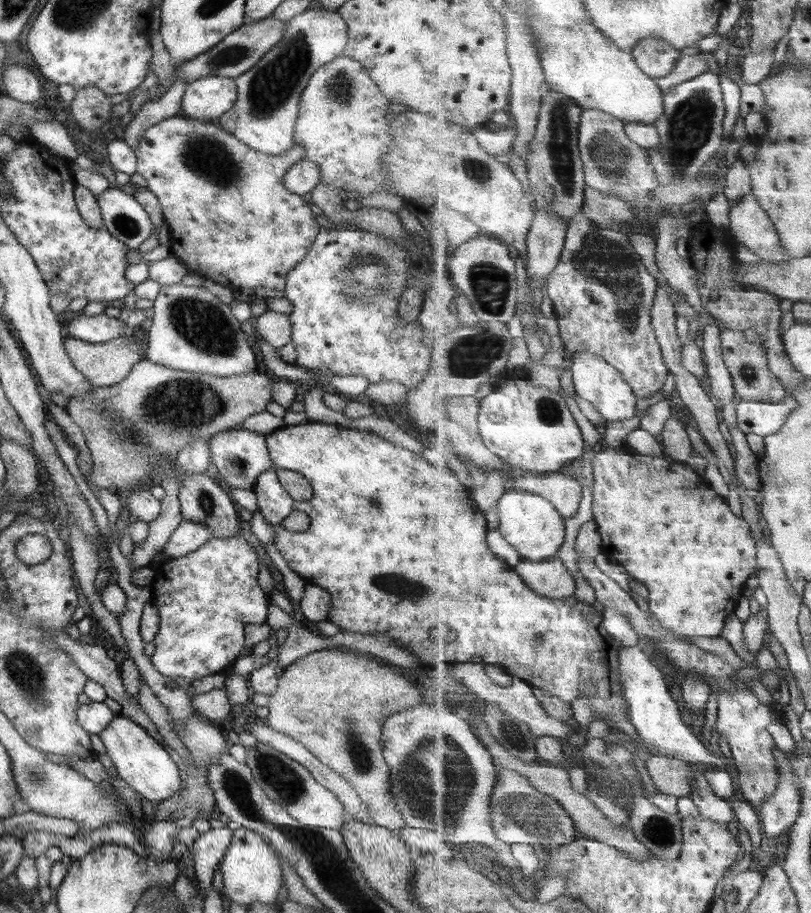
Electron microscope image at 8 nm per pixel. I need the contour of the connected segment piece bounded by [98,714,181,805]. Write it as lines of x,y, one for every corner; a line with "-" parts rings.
115,714
113,720
99,732
98,736
119,778
149,803
161,803
180,790
180,778
174,762
153,737
131,720
121,714

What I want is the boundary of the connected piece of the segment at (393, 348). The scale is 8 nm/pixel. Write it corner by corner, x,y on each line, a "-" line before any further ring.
334,226
328,229
321,228
315,239
311,242
310,248
307,250
303,260
299,261
286,274
283,294
285,294
285,300
291,303
292,312
288,315
288,318
291,324
290,343
296,352
296,359
293,363
298,368
328,370
331,375
335,376
362,376
367,380
368,384
394,380
402,384
408,392
425,378
426,372
430,367
430,352
432,349
431,335
422,331
415,321
409,322
409,324
401,324
399,318
397,318
399,296
409,286
408,277
410,276
410,269
413,269
413,266
417,263
413,258
413,254
405,250
401,245
395,245
389,239
383,239
382,236
373,233
357,228
355,230

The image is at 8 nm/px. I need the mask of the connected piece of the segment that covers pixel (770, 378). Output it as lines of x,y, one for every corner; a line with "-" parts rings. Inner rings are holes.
724,328
722,330
722,353
726,365
732,374
737,396
743,401
757,401
779,404
788,396
788,389
773,374
768,365
768,352
760,342
748,342
743,331

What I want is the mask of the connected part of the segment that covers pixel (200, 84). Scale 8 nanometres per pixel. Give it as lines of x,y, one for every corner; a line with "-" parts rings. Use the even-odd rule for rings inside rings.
205,76
186,84
178,114
203,122
212,122
227,112
236,100
231,78

